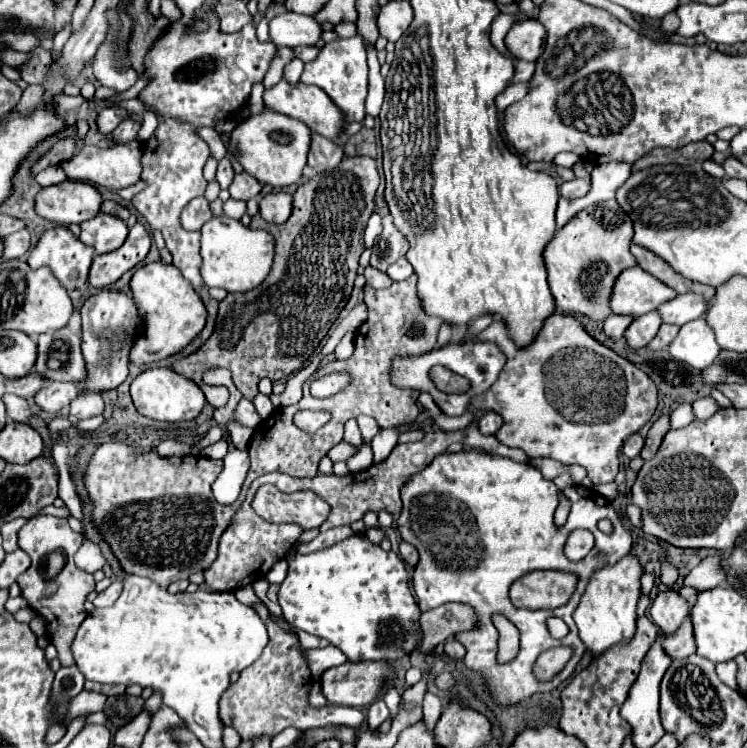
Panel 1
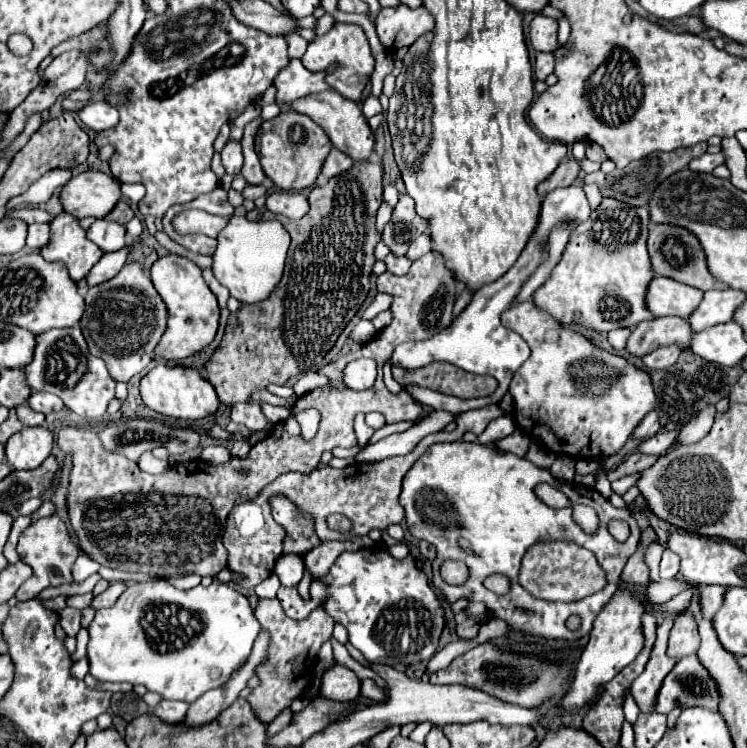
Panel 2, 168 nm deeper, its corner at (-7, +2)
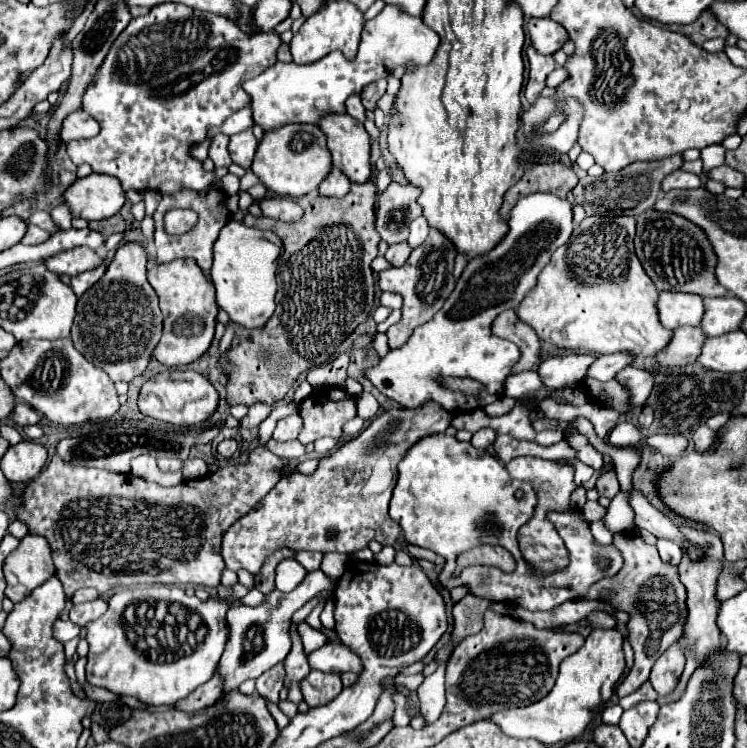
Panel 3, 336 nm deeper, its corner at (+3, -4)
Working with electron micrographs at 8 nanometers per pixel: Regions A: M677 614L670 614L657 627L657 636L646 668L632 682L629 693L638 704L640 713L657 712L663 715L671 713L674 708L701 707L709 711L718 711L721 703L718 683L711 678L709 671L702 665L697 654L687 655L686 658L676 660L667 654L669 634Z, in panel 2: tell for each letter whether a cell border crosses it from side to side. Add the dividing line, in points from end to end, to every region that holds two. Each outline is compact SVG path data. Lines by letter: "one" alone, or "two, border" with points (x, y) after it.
A: two, border (677, 660), (661, 682), (654, 702), (655, 711)

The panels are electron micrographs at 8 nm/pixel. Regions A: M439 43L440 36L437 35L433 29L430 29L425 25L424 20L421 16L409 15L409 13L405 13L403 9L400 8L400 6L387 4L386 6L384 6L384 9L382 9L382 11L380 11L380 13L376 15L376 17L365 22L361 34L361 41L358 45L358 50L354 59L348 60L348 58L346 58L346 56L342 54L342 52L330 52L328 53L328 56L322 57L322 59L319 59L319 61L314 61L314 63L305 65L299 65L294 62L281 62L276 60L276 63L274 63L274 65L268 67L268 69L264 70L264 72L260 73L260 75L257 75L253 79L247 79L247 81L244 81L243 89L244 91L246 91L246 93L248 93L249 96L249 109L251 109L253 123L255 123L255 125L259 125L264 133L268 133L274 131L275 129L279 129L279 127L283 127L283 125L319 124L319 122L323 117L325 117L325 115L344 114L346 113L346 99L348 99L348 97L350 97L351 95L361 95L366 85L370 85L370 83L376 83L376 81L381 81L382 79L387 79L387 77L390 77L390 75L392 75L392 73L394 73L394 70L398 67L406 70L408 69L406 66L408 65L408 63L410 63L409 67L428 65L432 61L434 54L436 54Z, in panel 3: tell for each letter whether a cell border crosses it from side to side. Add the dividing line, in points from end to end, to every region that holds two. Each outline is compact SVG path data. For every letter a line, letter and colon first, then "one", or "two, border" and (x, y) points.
A: one

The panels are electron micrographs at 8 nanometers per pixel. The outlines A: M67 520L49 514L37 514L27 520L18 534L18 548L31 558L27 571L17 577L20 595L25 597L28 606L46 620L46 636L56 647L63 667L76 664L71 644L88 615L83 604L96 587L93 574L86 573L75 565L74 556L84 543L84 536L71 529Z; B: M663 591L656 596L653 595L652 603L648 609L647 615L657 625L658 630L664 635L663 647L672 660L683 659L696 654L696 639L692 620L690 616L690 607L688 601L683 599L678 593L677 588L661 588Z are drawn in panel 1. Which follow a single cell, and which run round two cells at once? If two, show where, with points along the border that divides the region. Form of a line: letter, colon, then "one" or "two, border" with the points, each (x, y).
A: one
B: two, border (688, 616), (672, 635), (664, 636)

